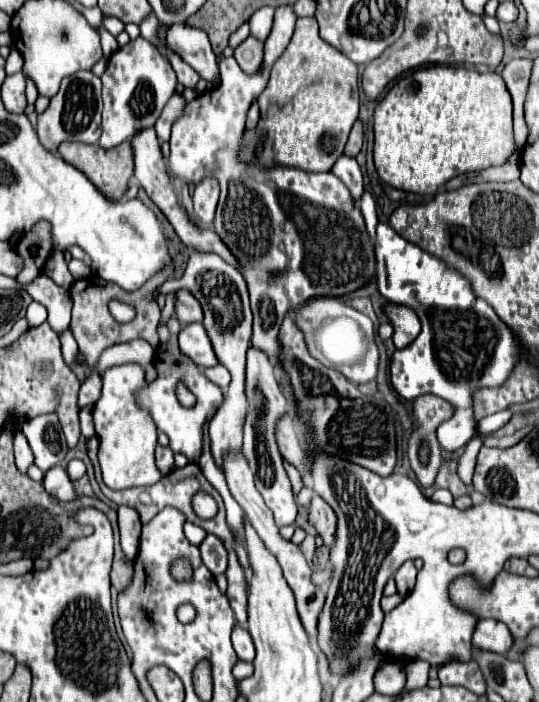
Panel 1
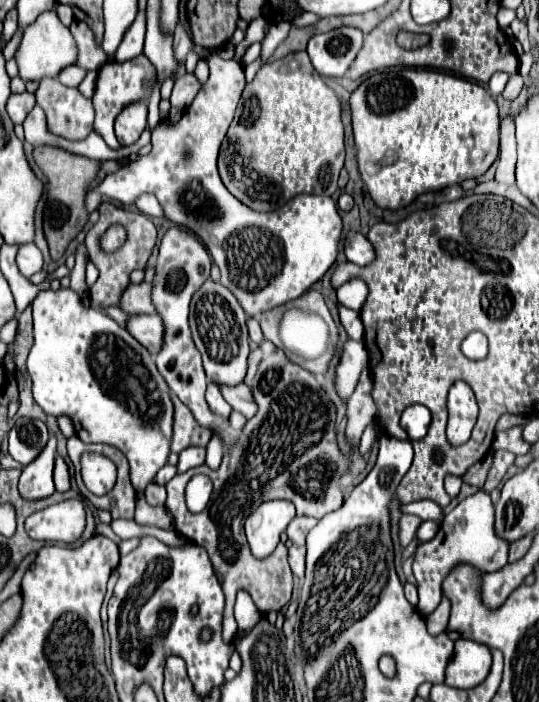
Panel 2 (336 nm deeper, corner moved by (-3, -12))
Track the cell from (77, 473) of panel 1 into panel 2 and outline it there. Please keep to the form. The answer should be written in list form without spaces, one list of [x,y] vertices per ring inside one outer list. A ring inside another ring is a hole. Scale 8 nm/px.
[[[61,456],[55,458],[53,480],[55,480],[57,492],[67,492],[69,490],[69,470],[67,470],[67,464],[65,464],[65,460]]]

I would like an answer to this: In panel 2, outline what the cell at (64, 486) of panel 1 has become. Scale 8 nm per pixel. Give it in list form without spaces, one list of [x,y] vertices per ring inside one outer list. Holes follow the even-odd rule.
[[[55,438],[47,442],[41,454],[31,464],[27,464],[19,476],[19,494],[25,500],[47,498],[55,492],[53,460],[55,460]]]

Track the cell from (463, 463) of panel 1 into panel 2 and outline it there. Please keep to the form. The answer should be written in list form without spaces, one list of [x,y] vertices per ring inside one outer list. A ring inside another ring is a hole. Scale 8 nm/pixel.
[[[421,522],[421,526],[419,526],[419,530],[417,530],[415,536],[417,536],[419,542],[429,542],[429,540],[435,538],[437,530],[439,530],[439,526],[435,522]]]

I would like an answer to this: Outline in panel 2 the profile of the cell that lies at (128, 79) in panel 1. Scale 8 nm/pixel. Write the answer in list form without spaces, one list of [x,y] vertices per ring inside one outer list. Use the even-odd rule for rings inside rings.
[[[145,54],[127,60],[127,62],[107,62],[103,64],[103,68],[99,68],[99,76],[97,76],[97,88],[95,88],[95,96],[93,96],[93,106],[95,106],[95,130],[103,136],[103,140],[109,144],[109,148],[119,150],[115,132],[113,132],[113,122],[117,112],[121,112],[123,104],[129,104],[131,100],[147,100],[149,92],[147,88],[143,88],[143,80],[153,78],[155,76],[155,68],[151,66],[151,62],[147,60]]]

